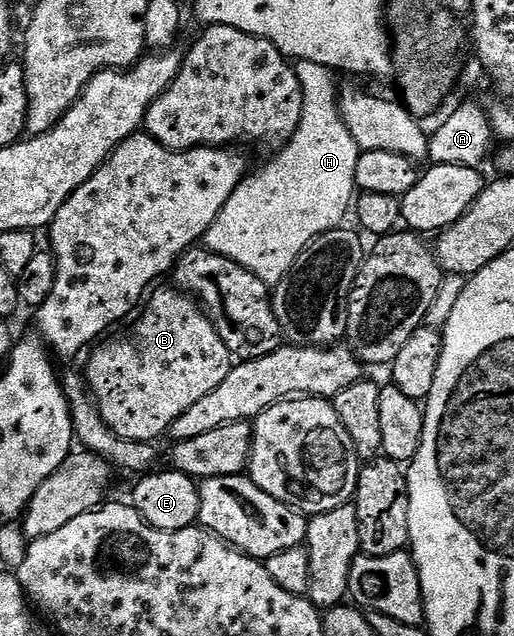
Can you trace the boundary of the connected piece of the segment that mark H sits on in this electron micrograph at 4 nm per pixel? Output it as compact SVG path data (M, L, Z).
M298 62L294 71L302 85L302 119L296 132L259 174L251 173L242 179L236 192L228 196L228 204L224 204L220 216L216 216L204 239L205 249L240 264L240 268L248 268L248 272L271 288L284 280L292 264L296 264L300 252L304 252L316 236L339 229L345 223L342 221L349 210L351 213L356 198L354 177L360 151L338 110L340 86L334 83L335 71L324 64L311 62Z

